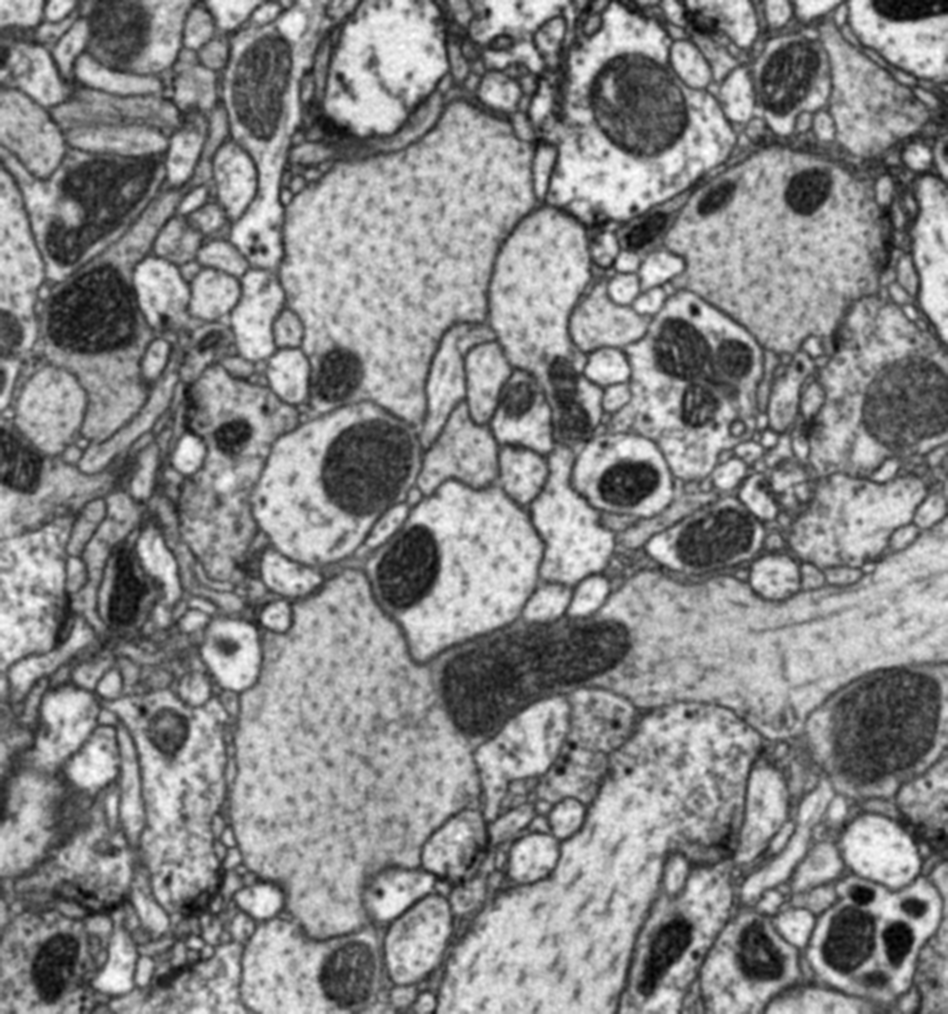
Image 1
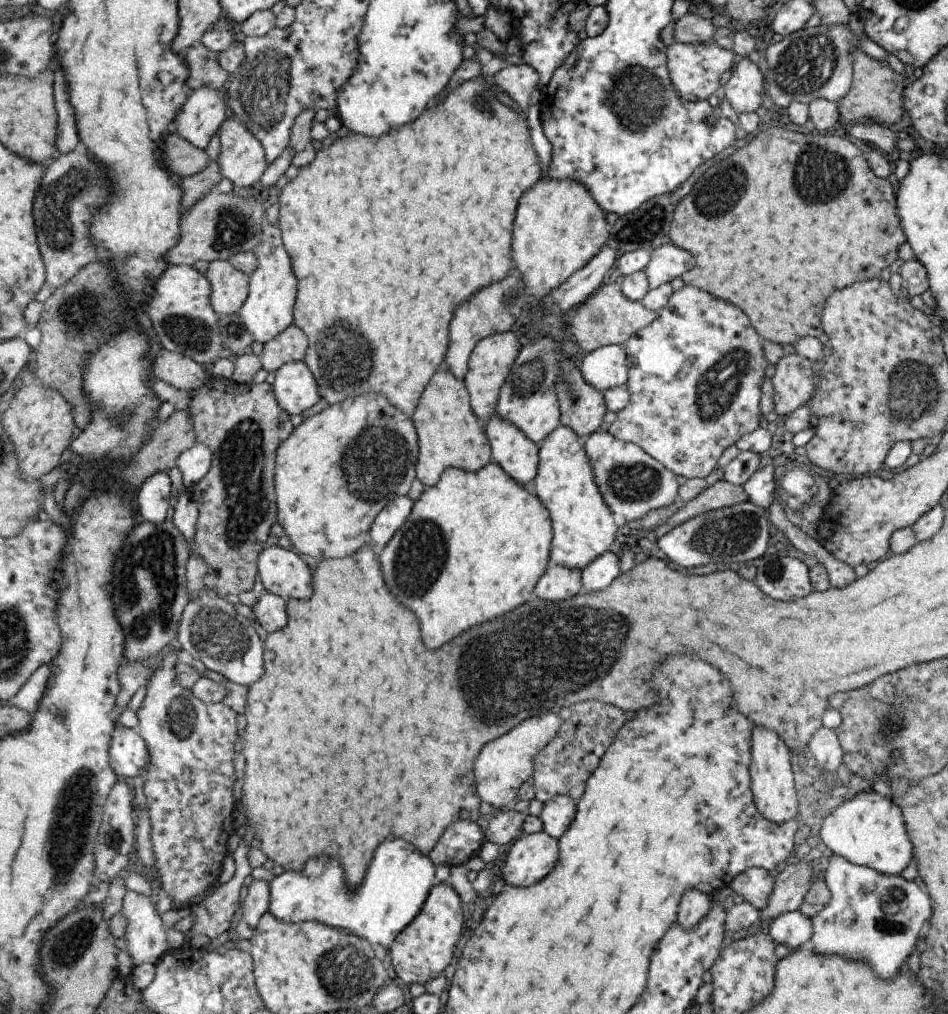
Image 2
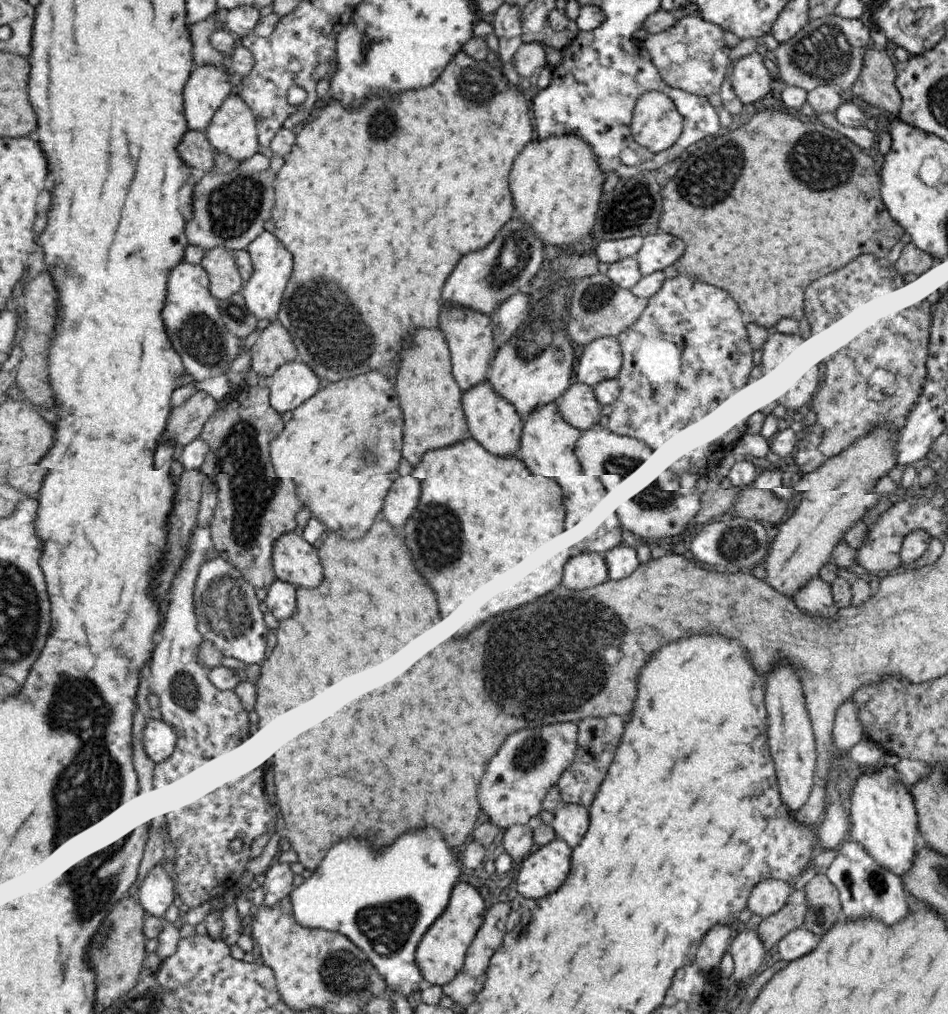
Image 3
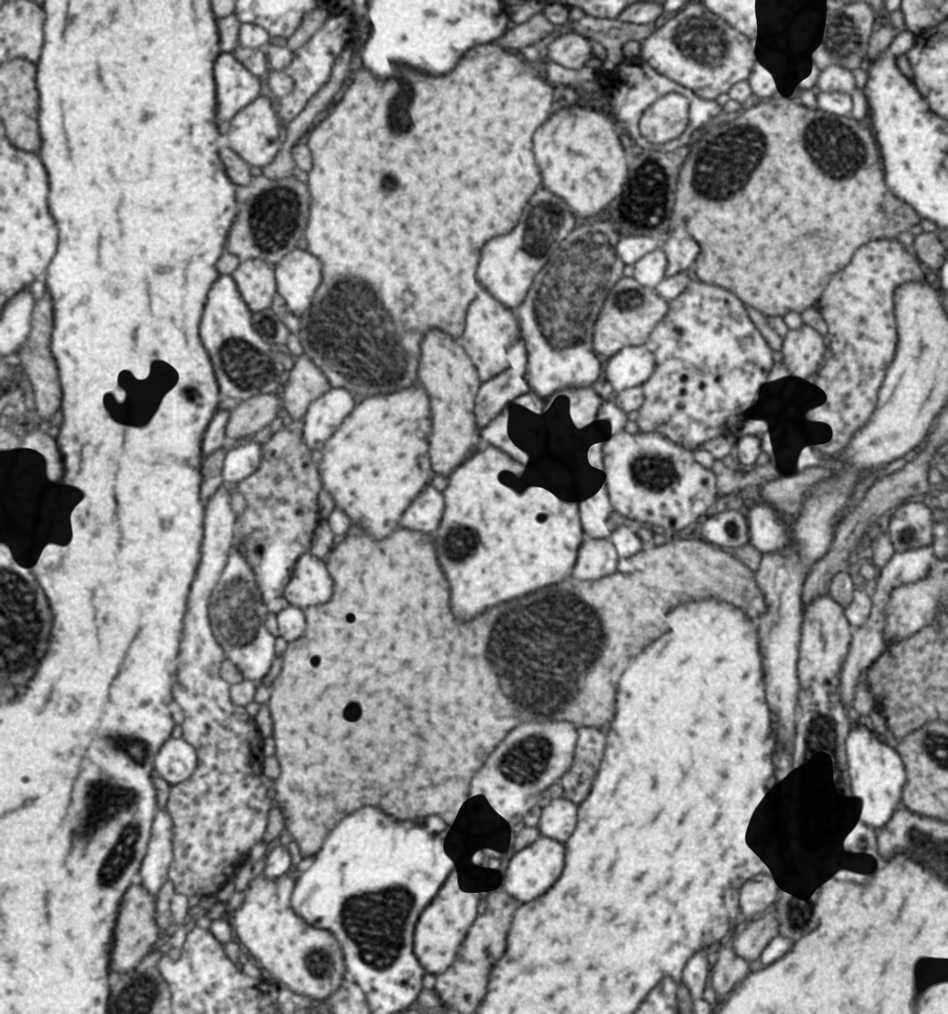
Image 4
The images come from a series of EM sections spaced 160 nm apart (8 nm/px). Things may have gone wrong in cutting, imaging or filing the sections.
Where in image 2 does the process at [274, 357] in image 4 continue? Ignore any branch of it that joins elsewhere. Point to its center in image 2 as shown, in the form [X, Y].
[182, 312]

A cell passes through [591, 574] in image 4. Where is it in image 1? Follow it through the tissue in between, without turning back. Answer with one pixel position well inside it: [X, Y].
[550, 601]

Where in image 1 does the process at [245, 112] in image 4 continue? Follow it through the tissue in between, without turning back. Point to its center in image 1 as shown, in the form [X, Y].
[237, 177]

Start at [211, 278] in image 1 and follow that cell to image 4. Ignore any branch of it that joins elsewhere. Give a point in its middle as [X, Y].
[257, 280]

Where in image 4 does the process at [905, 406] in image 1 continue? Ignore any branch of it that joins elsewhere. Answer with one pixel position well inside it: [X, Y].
[858, 306]

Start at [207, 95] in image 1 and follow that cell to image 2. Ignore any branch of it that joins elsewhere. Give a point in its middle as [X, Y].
[206, 69]

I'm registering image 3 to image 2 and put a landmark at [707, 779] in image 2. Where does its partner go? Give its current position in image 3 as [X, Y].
[719, 786]

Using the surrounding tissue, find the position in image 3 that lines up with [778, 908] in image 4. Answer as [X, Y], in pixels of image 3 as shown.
[788, 910]

